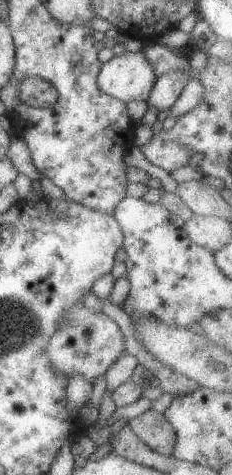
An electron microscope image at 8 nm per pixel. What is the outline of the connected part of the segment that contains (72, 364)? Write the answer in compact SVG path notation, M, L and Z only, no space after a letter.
M83 303L66 310L63 321L55 328L48 340L45 354L55 370L60 370L66 377L81 375L92 381L102 375L106 368L120 354L124 354L123 339L118 326L106 314L92 311Z

